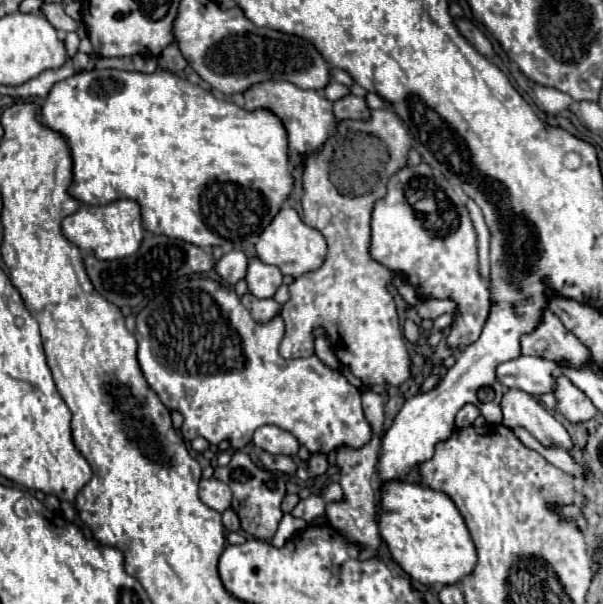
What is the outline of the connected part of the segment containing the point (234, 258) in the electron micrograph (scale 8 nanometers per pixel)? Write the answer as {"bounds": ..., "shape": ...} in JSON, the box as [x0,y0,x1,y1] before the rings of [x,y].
{"bounds":[216,250,248,284],"shape":[[[230,250],[216,262],[216,272],[228,284],[236,284],[240,278],[246,276],[246,262],[248,258],[244,256],[244,252]]]}

